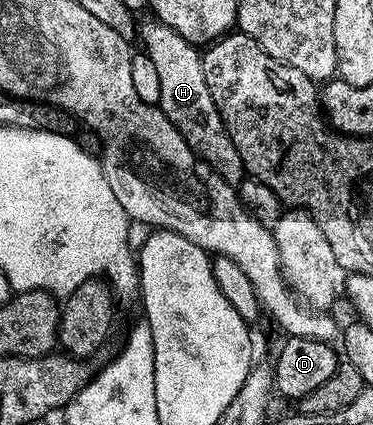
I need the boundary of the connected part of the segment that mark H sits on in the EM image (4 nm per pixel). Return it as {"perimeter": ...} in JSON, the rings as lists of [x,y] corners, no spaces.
{"perimeter":[[[150,18],[139,26],[139,38],[143,40],[144,51],[150,54],[153,64],[160,75],[161,98],[158,107],[169,118],[169,122],[183,135],[185,142],[200,161],[206,162],[228,182],[239,182],[244,179],[245,169],[241,162],[241,154],[237,154],[237,146],[233,146],[227,127],[223,124],[223,114],[215,104],[211,88],[205,81],[203,58],[200,49],[188,42],[185,37],[176,32],[173,27],[157,18]]]}

